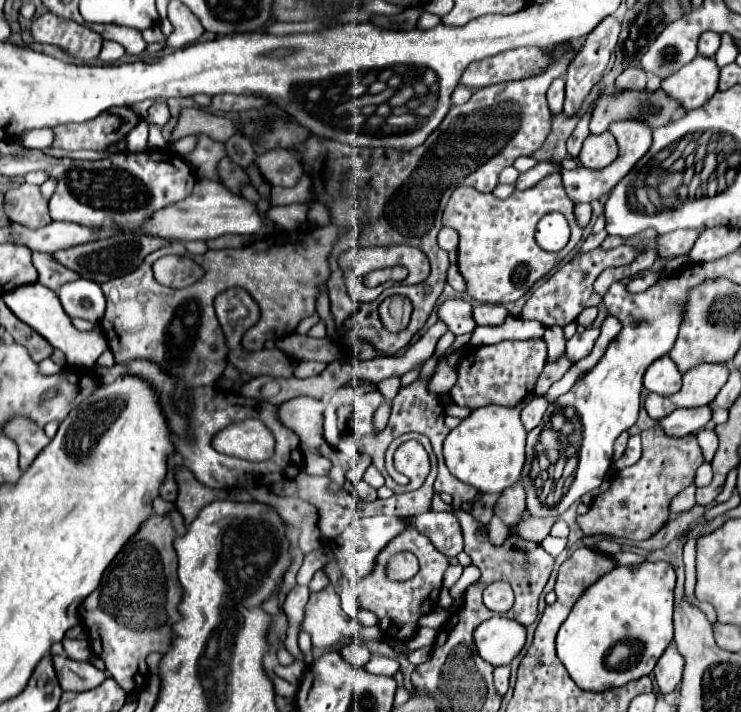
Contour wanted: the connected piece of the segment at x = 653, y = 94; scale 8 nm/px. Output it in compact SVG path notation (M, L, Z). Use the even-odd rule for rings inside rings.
M625 89L625 91L601 91L599 97L595 99L593 111L591 111L591 123L589 123L589 131L593 135L601 135L609 129L611 123L621 121L621 119L639 119L643 123L647 123L651 129L657 127L665 127L671 123L675 111L681 111L681 103L669 99L669 95L665 95L663 89L657 91L633 91L633 89Z

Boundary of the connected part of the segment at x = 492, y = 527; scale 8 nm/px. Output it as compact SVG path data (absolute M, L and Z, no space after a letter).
M493 517L489 523L487 523L487 535L489 539L499 545L501 541L505 541L509 537L509 527L503 525L503 521L499 517Z

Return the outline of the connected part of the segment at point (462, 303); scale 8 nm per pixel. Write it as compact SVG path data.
M447 299L437 309L439 321L447 325L453 335L471 333L475 329L475 321L471 315L471 303L465 299Z

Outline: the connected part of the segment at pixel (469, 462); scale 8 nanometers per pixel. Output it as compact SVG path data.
M521 405L511 409L511 407L481 407L481 409L473 409L469 417L465 417L445 439L443 443L443 459L447 469L463 483L469 483L471 487L475 487L477 491L483 493L501 493L503 489L511 487L517 483L523 463L525 463L525 437L527 431L519 419L521 413Z

